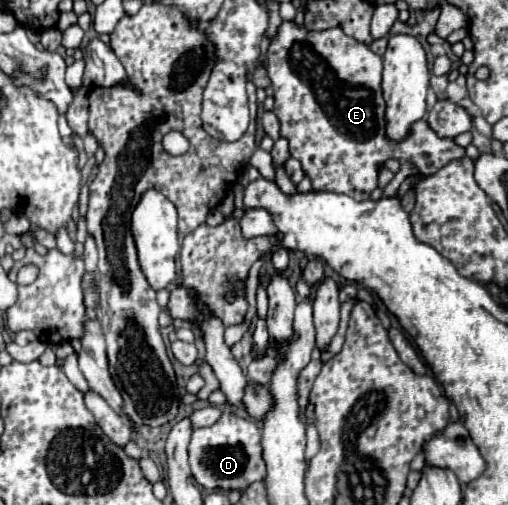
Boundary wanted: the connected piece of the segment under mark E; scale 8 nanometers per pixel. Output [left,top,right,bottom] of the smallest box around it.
[267,20,465,200]

